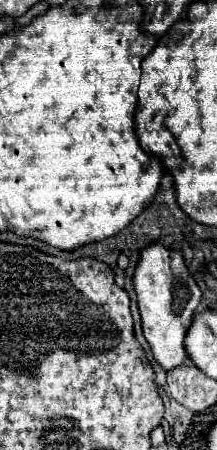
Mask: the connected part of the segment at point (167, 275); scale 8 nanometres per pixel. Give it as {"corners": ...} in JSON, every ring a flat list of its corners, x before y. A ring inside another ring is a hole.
{"corners":[[151,242,141,248,133,274,133,290,137,294,137,304,143,320,143,334,153,350,155,360,163,368,175,368,183,364,187,360,183,340,199,304,199,286,187,270,183,252,165,248,159,242]]}

